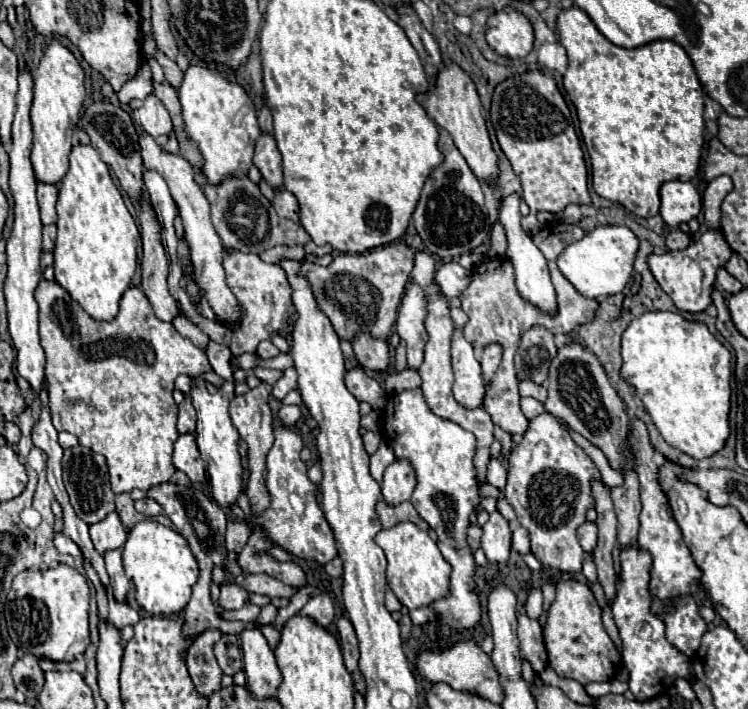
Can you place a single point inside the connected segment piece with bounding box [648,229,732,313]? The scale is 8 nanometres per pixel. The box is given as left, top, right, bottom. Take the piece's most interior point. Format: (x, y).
(688, 276)

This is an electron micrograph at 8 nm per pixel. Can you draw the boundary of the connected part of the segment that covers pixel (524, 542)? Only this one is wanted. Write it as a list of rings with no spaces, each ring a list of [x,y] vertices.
[[[524,527],[514,529],[514,533],[512,533],[512,547],[518,553],[528,553],[530,551],[530,537],[528,537],[528,531]]]

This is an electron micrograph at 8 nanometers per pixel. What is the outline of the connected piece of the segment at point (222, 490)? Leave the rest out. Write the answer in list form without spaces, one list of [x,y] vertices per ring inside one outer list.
[[[196,379],[194,389],[190,391],[192,403],[198,409],[198,425],[196,425],[196,441],[202,459],[206,461],[212,497],[222,507],[232,507],[238,503],[238,497],[244,493],[244,481],[242,481],[242,459],[238,453],[238,431],[230,421],[228,415],[228,403],[234,395],[234,383],[224,381],[222,387],[212,395],[206,391],[206,385],[202,379]]]

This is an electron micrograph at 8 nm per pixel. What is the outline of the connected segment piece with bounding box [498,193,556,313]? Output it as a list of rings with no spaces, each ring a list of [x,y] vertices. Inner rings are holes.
[[[510,193],[506,197],[502,197],[502,205],[500,205],[500,223],[506,231],[506,239],[508,239],[508,259],[510,263],[514,265],[514,271],[516,271],[516,287],[520,291],[520,295],[534,303],[536,307],[540,307],[542,311],[546,313],[556,313],[556,293],[554,293],[554,287],[552,287],[552,281],[550,281],[550,273],[548,273],[548,265],[546,265],[546,259],[544,255],[540,253],[540,249],[532,243],[532,239],[524,233],[524,229],[520,227],[520,221],[522,221],[522,215],[520,215],[520,193]]]

